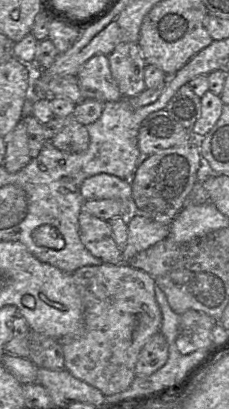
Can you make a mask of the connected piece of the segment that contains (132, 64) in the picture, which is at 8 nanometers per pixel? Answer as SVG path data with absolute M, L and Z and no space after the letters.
M138 43L119 44L108 59L112 77L123 97L134 97L147 89L144 82L146 63Z

